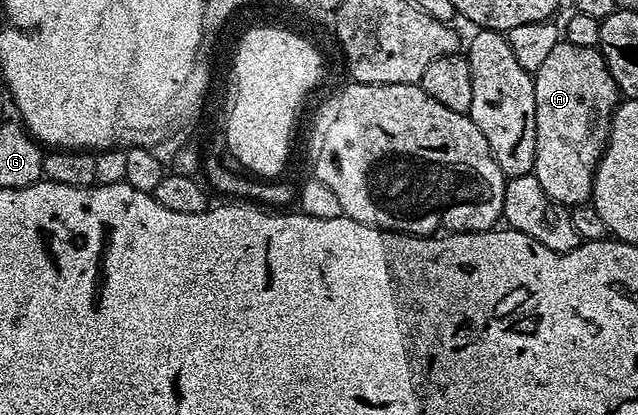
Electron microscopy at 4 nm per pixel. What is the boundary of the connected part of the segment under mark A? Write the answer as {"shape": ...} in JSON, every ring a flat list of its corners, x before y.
{"shape":[[566,41,553,45,549,57,545,57,541,69,534,72,533,78,537,101,537,145,533,174,537,181,541,181,541,189,553,202,570,209,591,198,595,170,599,168,599,159,607,148,608,137,611,136,611,119,615,116,615,108,621,102,619,87,613,81,598,47,573,45]]}

